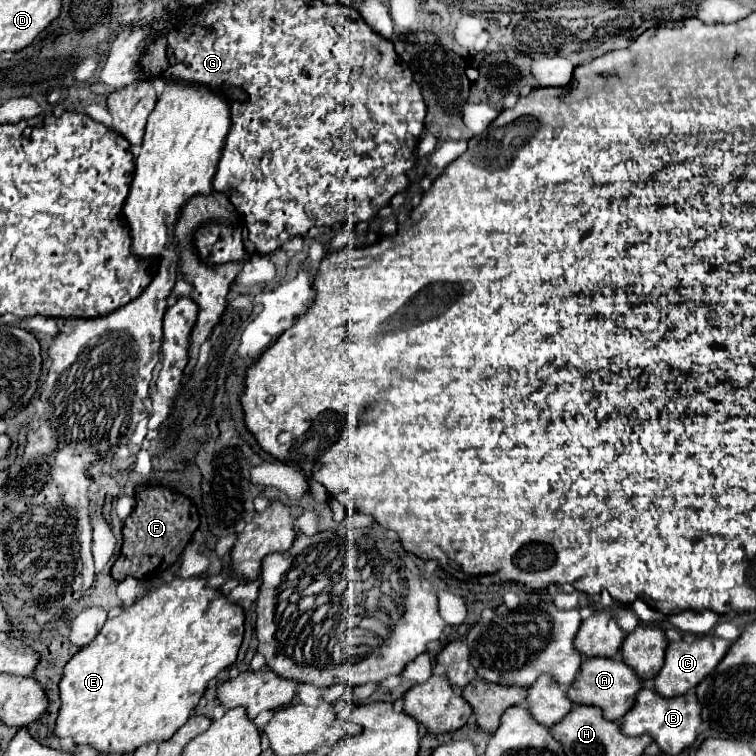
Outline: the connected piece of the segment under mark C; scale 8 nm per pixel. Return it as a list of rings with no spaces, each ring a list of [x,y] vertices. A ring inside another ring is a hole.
[[[713,634],[695,636],[691,642],[687,642],[687,640],[671,642],[665,652],[665,664],[663,664],[661,672],[655,676],[655,690],[667,698],[685,694],[687,690],[695,688],[703,678],[707,678],[707,674],[711,674],[715,670],[715,666],[725,658],[729,648],[731,648],[729,640],[717,638]]]

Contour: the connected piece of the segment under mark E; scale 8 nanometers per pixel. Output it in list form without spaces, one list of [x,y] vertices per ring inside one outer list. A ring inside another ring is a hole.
[[[201,574],[201,576],[191,576],[191,578],[173,576],[171,582],[161,584],[157,590],[149,590],[141,600],[137,600],[137,602],[131,604],[129,608],[123,608],[117,618],[109,618],[109,620],[105,622],[105,626],[101,628],[101,632],[95,636],[95,640],[93,640],[91,644],[83,646],[83,650],[79,650],[79,652],[67,662],[65,672],[63,672],[63,678],[61,678],[61,682],[59,682],[59,690],[61,690],[61,710],[59,710],[59,716],[57,716],[55,734],[57,734],[59,738],[71,736],[77,744],[91,744],[95,750],[99,750],[99,752],[103,752],[103,754],[113,754],[113,752],[129,754],[129,752],[137,750],[137,748],[143,746],[143,744],[161,742],[161,740],[171,738],[171,734],[187,722],[187,718],[191,716],[191,712],[193,712],[195,706],[199,704],[201,696],[203,696],[205,690],[207,690],[209,680],[213,680],[223,668],[229,668],[229,666],[235,662],[237,652],[239,652],[239,646],[241,646],[241,640],[243,640],[243,632],[245,632],[243,622],[245,622],[245,612],[243,612],[243,608],[241,608],[239,604],[231,602],[221,590],[209,588],[205,574]]]

